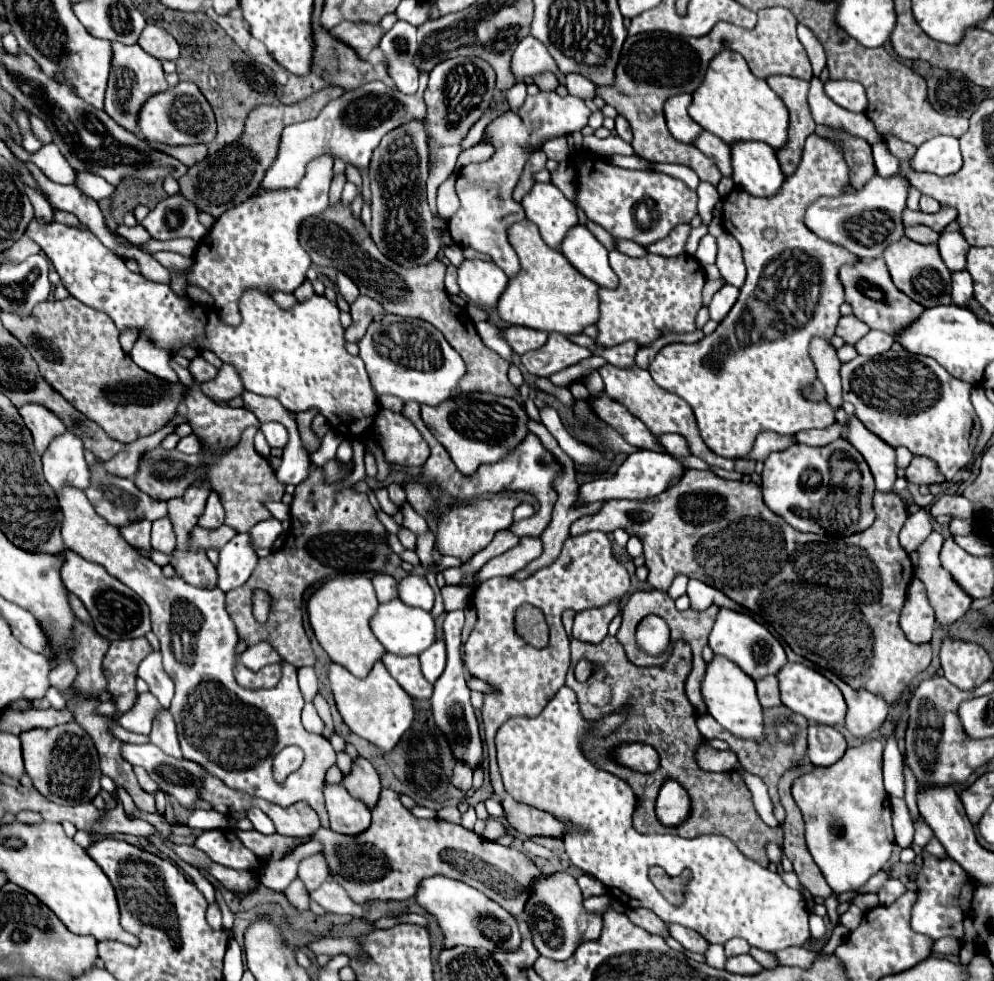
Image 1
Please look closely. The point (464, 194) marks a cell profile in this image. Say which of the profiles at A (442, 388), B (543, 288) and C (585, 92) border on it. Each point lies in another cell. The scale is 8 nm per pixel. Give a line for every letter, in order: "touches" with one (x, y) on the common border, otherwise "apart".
A: apart
B: touches (513, 248)
C: touches (577, 96)

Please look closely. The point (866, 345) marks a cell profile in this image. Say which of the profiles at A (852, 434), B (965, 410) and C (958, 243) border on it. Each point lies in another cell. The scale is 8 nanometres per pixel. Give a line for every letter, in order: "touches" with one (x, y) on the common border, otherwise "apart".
A: apart
B: touches (875, 354)
C: apart

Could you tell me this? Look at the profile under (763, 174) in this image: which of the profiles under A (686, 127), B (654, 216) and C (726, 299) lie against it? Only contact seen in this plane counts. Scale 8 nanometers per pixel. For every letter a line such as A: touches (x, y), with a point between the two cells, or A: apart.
A: apart
B: apart
C: apart

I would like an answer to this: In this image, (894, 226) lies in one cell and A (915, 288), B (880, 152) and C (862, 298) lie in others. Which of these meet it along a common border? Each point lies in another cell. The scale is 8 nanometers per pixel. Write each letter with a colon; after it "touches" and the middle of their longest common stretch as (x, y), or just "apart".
A: touches (891, 244)
B: touches (888, 176)
C: touches (871, 258)

